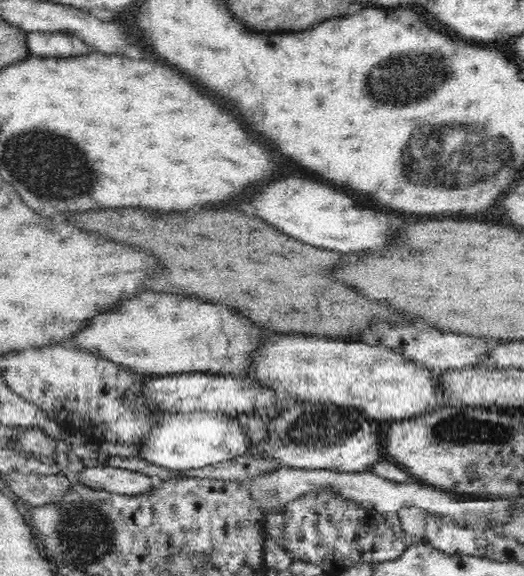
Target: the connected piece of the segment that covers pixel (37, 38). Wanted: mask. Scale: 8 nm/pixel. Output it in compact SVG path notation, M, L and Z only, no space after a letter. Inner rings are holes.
M27 31L27 41L33 54L51 58L73 58L89 54L85 42L78 43L75 37L64 32Z

